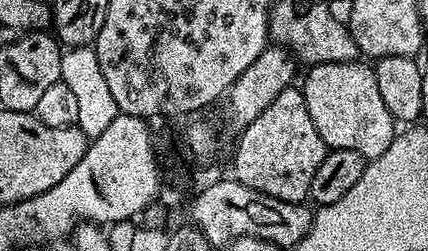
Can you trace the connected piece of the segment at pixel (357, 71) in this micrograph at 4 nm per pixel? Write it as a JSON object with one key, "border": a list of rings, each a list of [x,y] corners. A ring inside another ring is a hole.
{"border":[[[349,60],[313,65],[300,87],[308,114],[312,114],[312,122],[327,149],[356,150],[356,154],[371,161],[384,154],[394,141],[396,121],[392,114],[388,114],[388,106],[384,106],[380,98],[373,67],[362,63],[366,62]]]}

